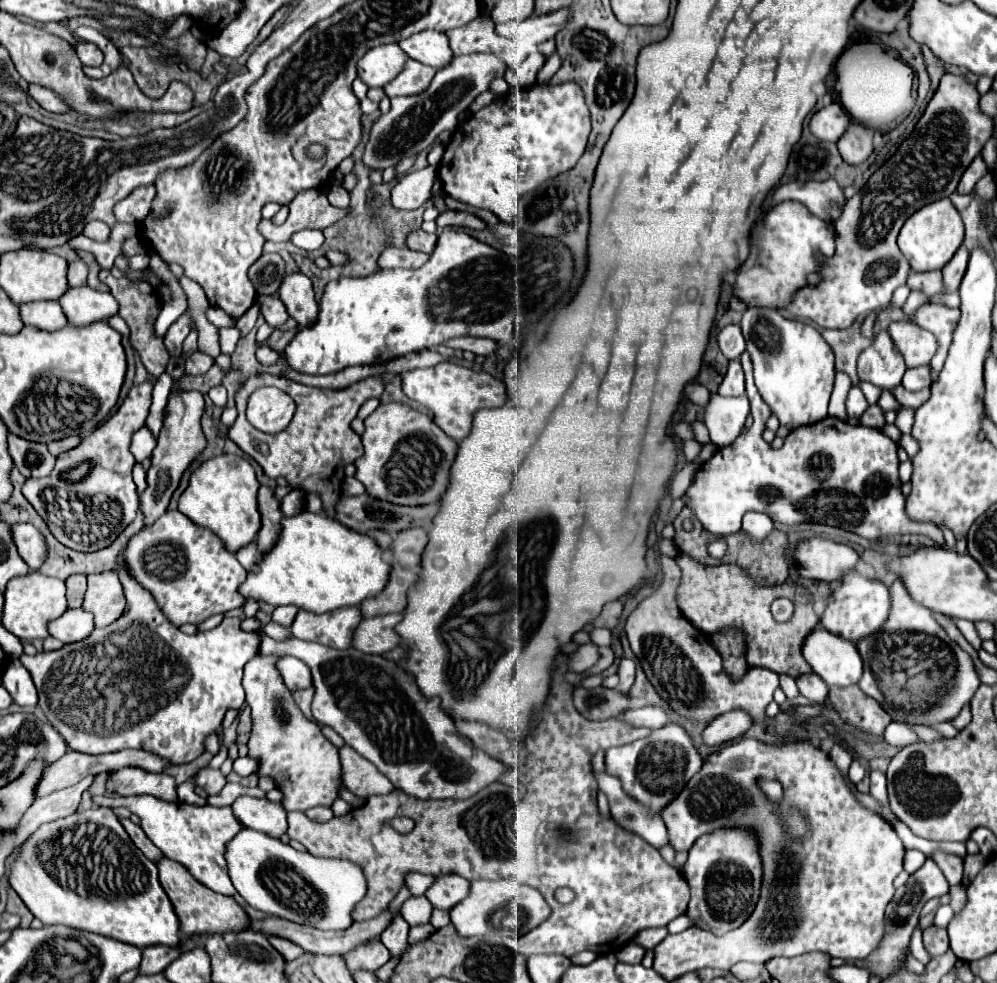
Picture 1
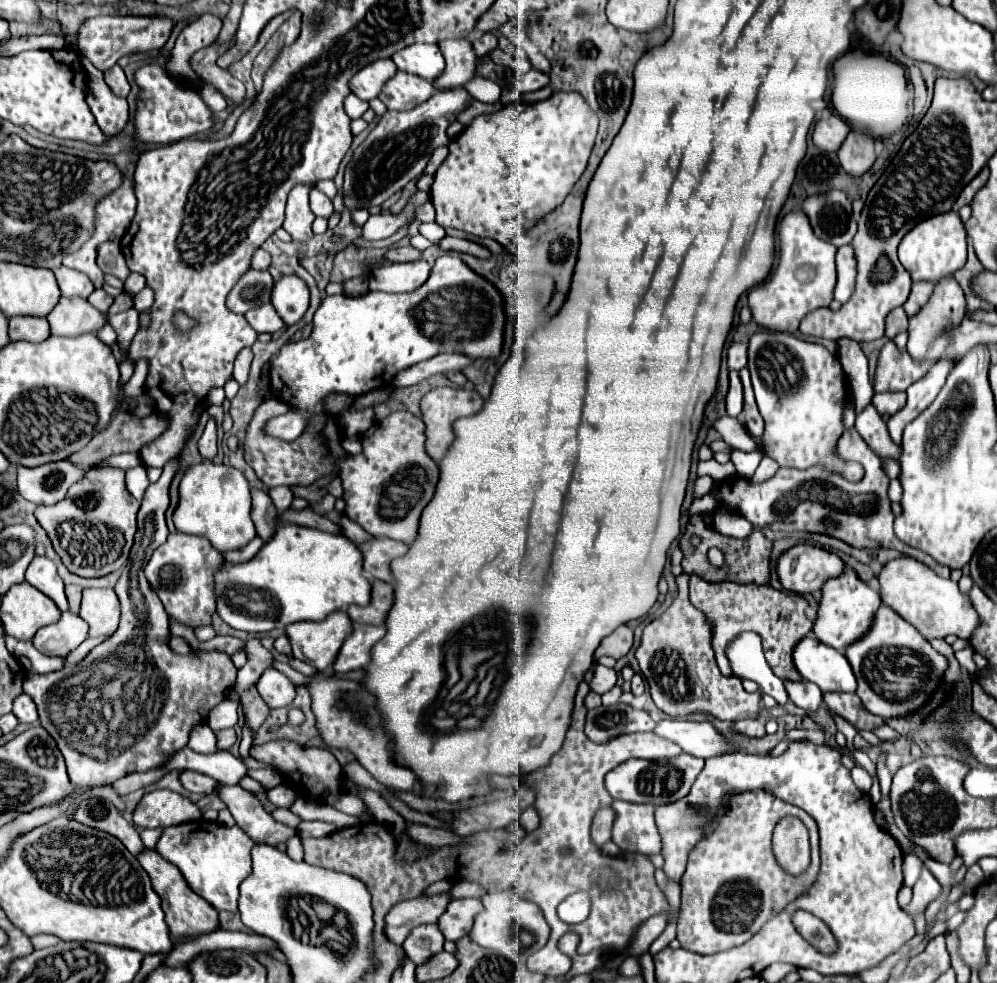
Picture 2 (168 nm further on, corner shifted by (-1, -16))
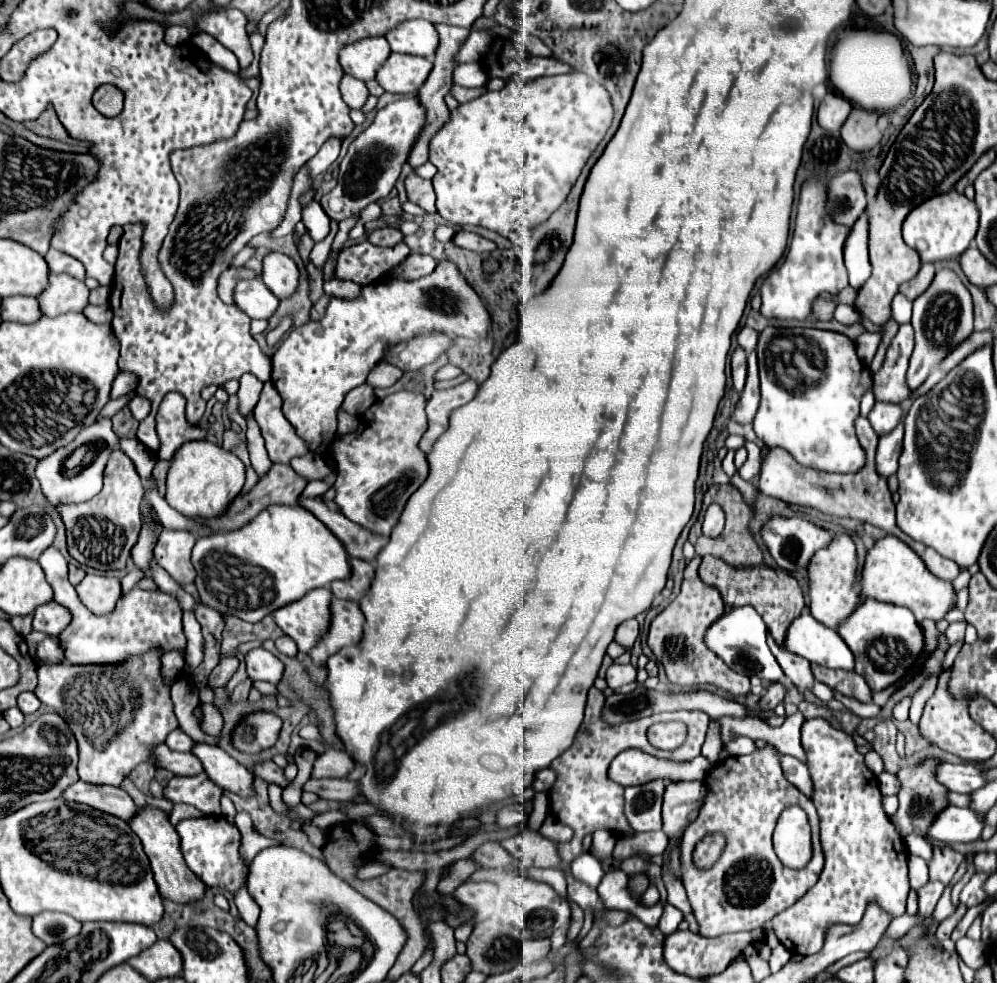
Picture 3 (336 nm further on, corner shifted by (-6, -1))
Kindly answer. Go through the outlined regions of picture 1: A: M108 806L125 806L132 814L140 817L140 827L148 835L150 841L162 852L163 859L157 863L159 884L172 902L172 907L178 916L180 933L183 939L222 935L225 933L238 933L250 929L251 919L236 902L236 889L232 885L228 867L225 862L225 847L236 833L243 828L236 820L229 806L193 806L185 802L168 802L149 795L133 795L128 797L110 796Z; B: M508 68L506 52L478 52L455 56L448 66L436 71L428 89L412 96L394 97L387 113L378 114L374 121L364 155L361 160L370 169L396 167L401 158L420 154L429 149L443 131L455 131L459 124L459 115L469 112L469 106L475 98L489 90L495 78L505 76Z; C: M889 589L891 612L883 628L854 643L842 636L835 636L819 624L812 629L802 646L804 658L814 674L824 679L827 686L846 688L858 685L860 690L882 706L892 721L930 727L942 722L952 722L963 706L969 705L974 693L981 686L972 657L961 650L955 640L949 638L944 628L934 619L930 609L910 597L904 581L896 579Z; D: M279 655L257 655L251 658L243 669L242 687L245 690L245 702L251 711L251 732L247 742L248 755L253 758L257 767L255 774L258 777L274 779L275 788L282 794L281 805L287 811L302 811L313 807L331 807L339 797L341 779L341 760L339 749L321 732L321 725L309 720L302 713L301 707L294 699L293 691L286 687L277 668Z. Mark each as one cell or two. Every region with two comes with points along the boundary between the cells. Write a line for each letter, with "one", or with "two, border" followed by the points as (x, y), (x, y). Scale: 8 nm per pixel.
A: two, border (163, 857), (165, 856), (181, 863), (199, 881), (213, 891), (234, 897)
B: one
C: two, border (856, 643), (855, 646), (863, 664), (862, 674), (857, 684)
D: one

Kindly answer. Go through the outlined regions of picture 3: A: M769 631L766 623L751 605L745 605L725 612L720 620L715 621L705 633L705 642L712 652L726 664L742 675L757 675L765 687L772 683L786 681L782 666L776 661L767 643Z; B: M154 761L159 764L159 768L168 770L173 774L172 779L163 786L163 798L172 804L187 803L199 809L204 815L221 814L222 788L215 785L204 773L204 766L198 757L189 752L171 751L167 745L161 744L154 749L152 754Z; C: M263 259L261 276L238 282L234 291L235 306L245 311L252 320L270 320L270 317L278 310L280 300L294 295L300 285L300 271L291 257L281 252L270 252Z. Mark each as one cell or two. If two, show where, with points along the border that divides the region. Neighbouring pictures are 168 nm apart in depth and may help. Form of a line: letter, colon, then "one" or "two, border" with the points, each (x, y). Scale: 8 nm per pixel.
A: one
B: two, border (203, 773), (188, 775), (173, 775)
C: two, border (260, 277), (265, 286), (279, 300)

